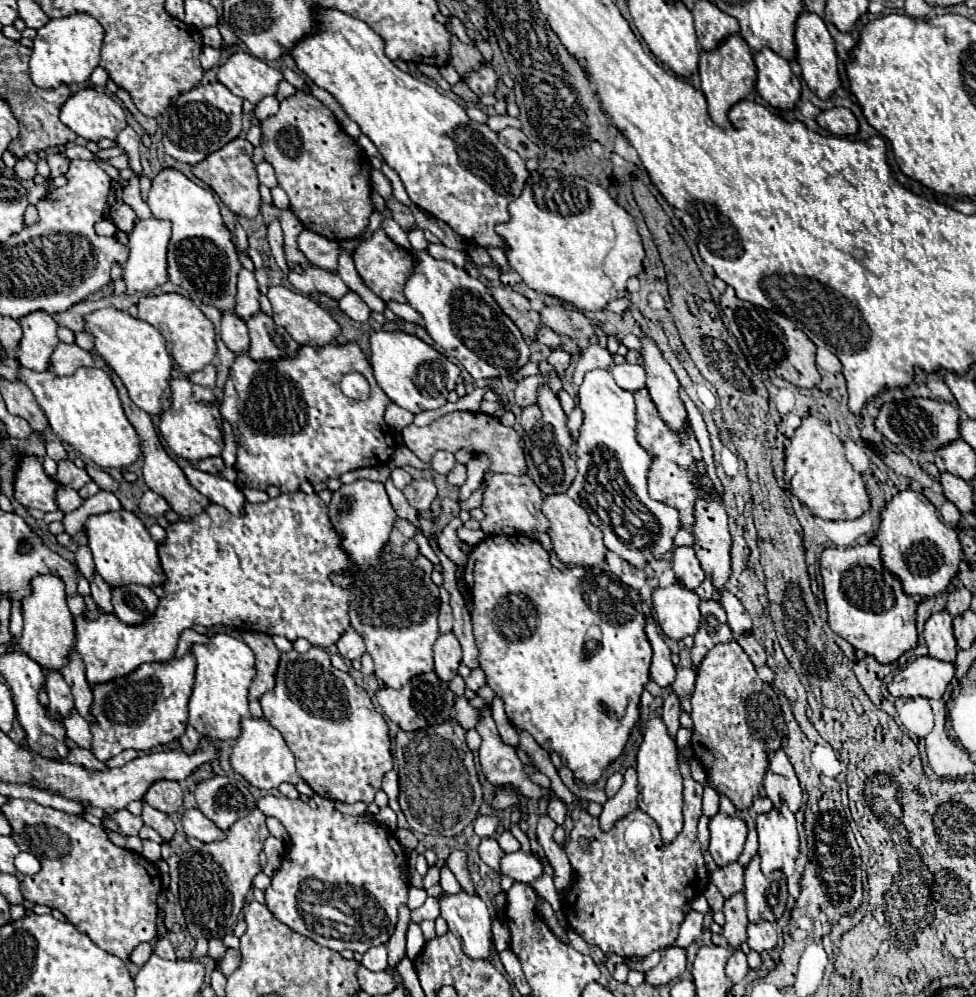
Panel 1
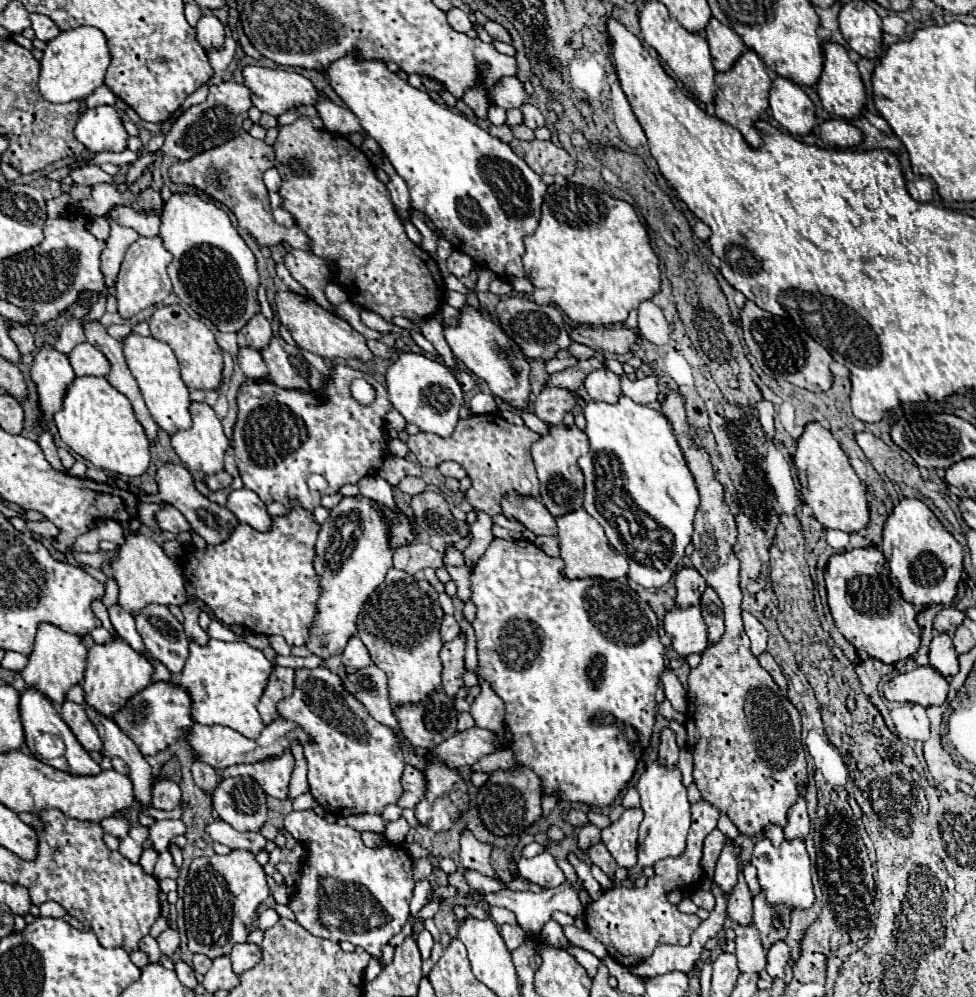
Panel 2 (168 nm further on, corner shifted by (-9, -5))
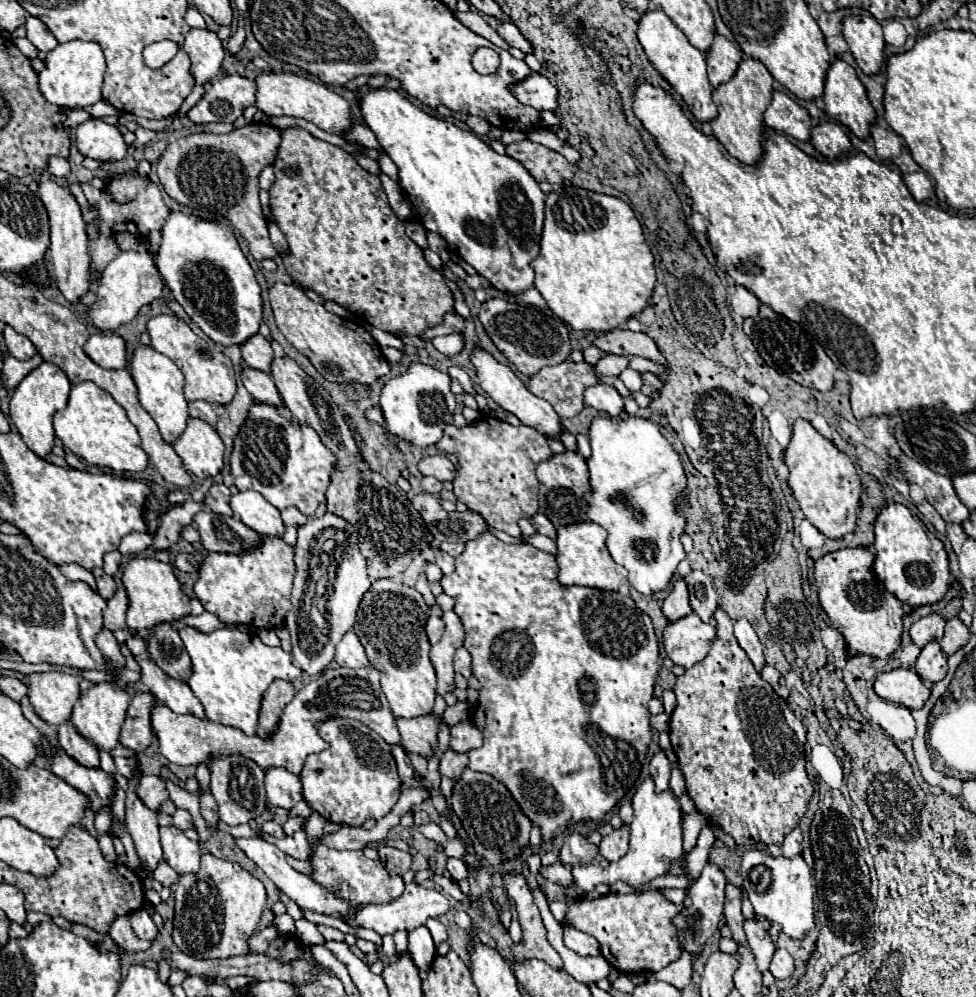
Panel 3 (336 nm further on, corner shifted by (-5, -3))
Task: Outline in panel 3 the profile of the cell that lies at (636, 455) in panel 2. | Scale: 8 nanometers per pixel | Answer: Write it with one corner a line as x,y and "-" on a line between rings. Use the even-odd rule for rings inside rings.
626,413
620,417
594,417
588,435
592,445
592,455
588,457
590,491
584,493
588,519
608,531
608,551
616,563
628,569
628,581
636,591
642,595
662,591
674,577
678,563
686,557
680,541
686,529
686,517
680,513
678,505
688,497
688,489
680,455
660,433
656,423
642,417
630,417

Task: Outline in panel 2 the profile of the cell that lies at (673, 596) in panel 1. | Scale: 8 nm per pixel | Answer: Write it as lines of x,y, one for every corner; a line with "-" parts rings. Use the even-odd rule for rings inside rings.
674,607
664,617
666,635
672,639
672,647
680,657
688,657
692,653
702,655
708,643
708,629
704,625
700,607
680,609

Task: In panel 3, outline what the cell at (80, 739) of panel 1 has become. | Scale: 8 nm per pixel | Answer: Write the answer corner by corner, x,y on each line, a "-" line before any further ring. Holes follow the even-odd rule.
104,805
98,811
94,825
96,825
96,831
98,833
108,833
108,829
112,827
112,805

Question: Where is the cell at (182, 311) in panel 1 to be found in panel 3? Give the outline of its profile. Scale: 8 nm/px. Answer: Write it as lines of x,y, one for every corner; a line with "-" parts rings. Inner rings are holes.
156,315
148,321
148,333
150,333
150,341
152,347
160,353
164,353
166,357
170,357
180,371
184,373
184,397
186,401
196,401
196,399
204,399
204,401
216,401
216,403
230,403
234,393
236,393
236,373
232,369
232,363
226,355
222,355
220,349
210,347
204,339
200,339
190,325
178,317
178,315

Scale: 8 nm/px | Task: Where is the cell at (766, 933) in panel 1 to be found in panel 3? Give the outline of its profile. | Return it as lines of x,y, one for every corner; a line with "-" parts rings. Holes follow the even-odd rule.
778,947
772,957
772,963
770,963
770,973
776,979
786,979
792,975
792,971
794,971
794,959
790,957
790,953
786,949

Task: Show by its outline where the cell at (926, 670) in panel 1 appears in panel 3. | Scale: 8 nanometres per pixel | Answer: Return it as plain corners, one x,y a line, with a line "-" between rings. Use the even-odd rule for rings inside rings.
894,669
882,673
874,681
874,691
886,701
900,703
908,709
922,709
930,697
930,689
924,685
914,669

